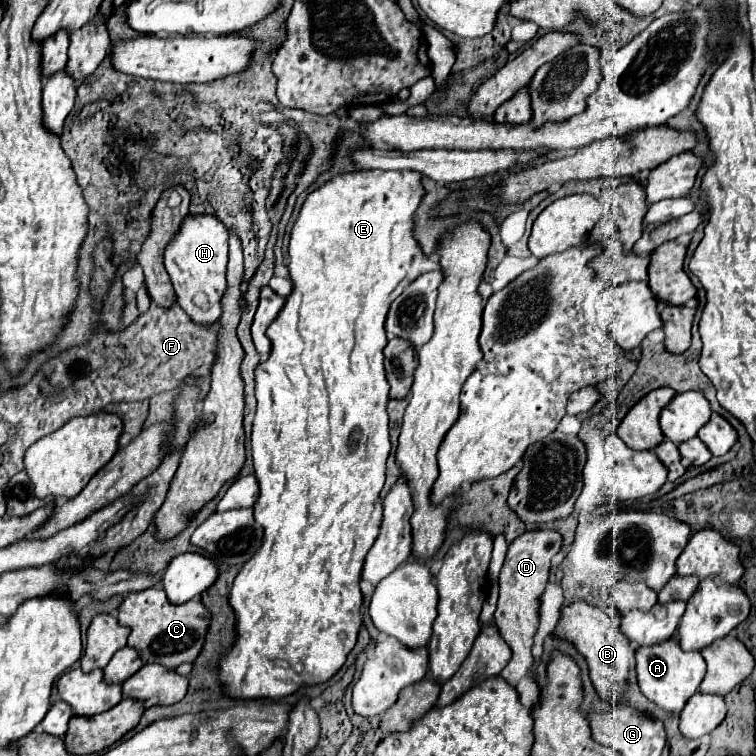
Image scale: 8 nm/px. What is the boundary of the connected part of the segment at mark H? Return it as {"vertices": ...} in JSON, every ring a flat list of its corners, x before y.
{"vertices":[[187,215,179,233,165,249,165,269,171,277,177,303,183,311,197,321,197,325,213,325,219,321,223,309,221,299,227,291,227,259,229,259,229,233,225,225,213,215]]}

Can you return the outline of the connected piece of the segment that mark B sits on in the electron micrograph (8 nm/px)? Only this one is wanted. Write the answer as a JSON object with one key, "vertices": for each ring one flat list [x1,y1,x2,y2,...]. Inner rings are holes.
{"vertices":[[581,599,573,601,569,605,563,605,559,623,551,631,551,635,555,639,569,641,585,657,593,687,597,689,597,693,603,699,613,701,619,697,619,691,625,689,625,685,627,685,629,663,635,655,635,649,631,647,631,641,627,641,627,637,623,637,623,631,613,623,613,619,605,611,585,603]]}

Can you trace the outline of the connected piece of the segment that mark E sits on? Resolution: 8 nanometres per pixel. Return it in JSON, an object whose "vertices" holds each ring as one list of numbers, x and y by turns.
{"vertices":[[353,171,345,175,333,177,329,183,313,191,295,221,291,243,289,243,289,273,293,279,293,293,289,295,283,311,269,327,267,335,273,343,273,351,267,363,261,363,255,371,255,397,257,411,253,419,253,435,251,435,251,451,253,451,253,467,259,483,259,499,253,505,255,521,263,527,263,541,259,551,243,565,239,575,233,581,229,593,229,605,235,613,235,633,237,639,225,657,219,661,219,681,223,685,223,693,231,699,283,699,293,695,305,685,319,685,329,681,347,661,347,655,357,643,357,635,361,629,361,605,363,593,359,589,361,569,367,551,375,543,379,535,379,525,383,519,383,507,379,493,385,483,385,461,391,451,389,443,389,427,387,427,387,411,385,405,389,401,389,383,385,379,383,369,383,349,387,345,385,335,385,317,389,305,403,293,403,289,427,271,441,270,441,265,433,259,427,259,417,241,413,239,413,213,417,211,425,191,421,185,421,173,417,171]]}

